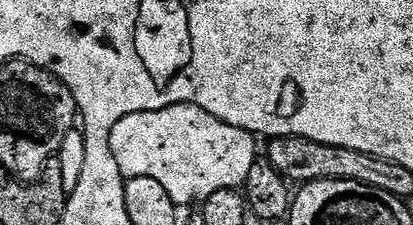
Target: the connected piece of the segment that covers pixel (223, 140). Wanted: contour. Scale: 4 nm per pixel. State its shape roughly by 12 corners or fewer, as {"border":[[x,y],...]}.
{"border":[[197,106],[114,124],[125,179],[178,208],[243,187],[250,132]]}

